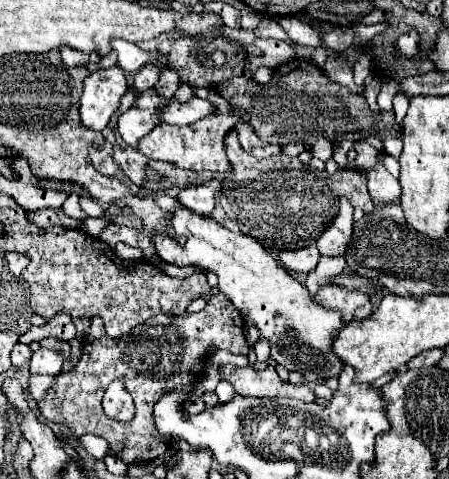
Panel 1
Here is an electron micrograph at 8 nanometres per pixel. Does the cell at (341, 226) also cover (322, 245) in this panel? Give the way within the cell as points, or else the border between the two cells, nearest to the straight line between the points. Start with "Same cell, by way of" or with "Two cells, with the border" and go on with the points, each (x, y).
Same cell, by way of (347, 231), (344, 239), (326, 241)

